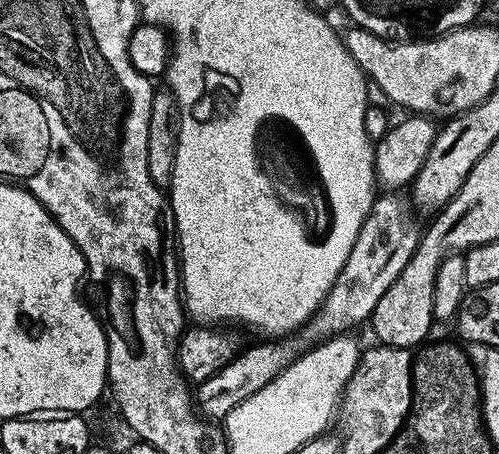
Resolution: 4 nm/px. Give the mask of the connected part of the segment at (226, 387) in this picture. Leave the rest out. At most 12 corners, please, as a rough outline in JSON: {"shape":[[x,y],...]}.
{"shape":[[408,199],[374,203],[308,324],[196,389],[224,422],[313,349],[372,321],[423,235]]}

